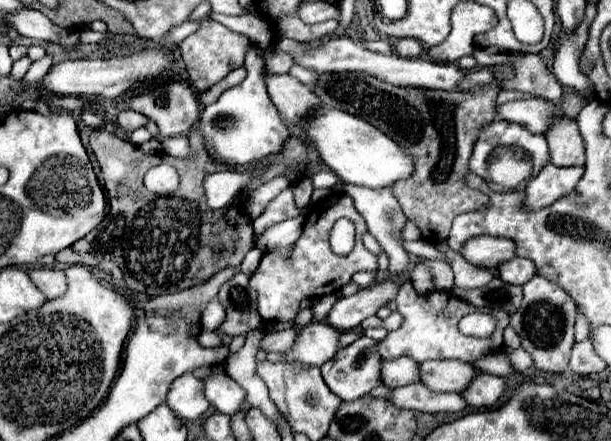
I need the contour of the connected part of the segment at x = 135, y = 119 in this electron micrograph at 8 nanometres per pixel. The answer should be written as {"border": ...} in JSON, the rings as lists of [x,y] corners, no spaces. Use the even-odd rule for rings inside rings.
{"border":[[[124,110],[124,112],[118,114],[118,126],[120,126],[122,130],[126,130],[128,134],[134,132],[136,128],[144,126],[146,122],[148,122],[148,118],[142,116],[142,114],[138,114],[138,112],[134,112],[134,110]]]}

